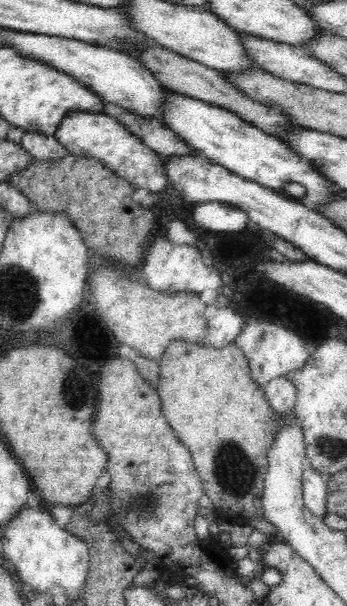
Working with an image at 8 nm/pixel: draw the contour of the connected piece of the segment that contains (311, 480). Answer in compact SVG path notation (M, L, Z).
M305 461L302 475L302 497L304 505L309 512L320 520L327 517L327 497L328 485L326 477L316 472L310 466L309 461Z

